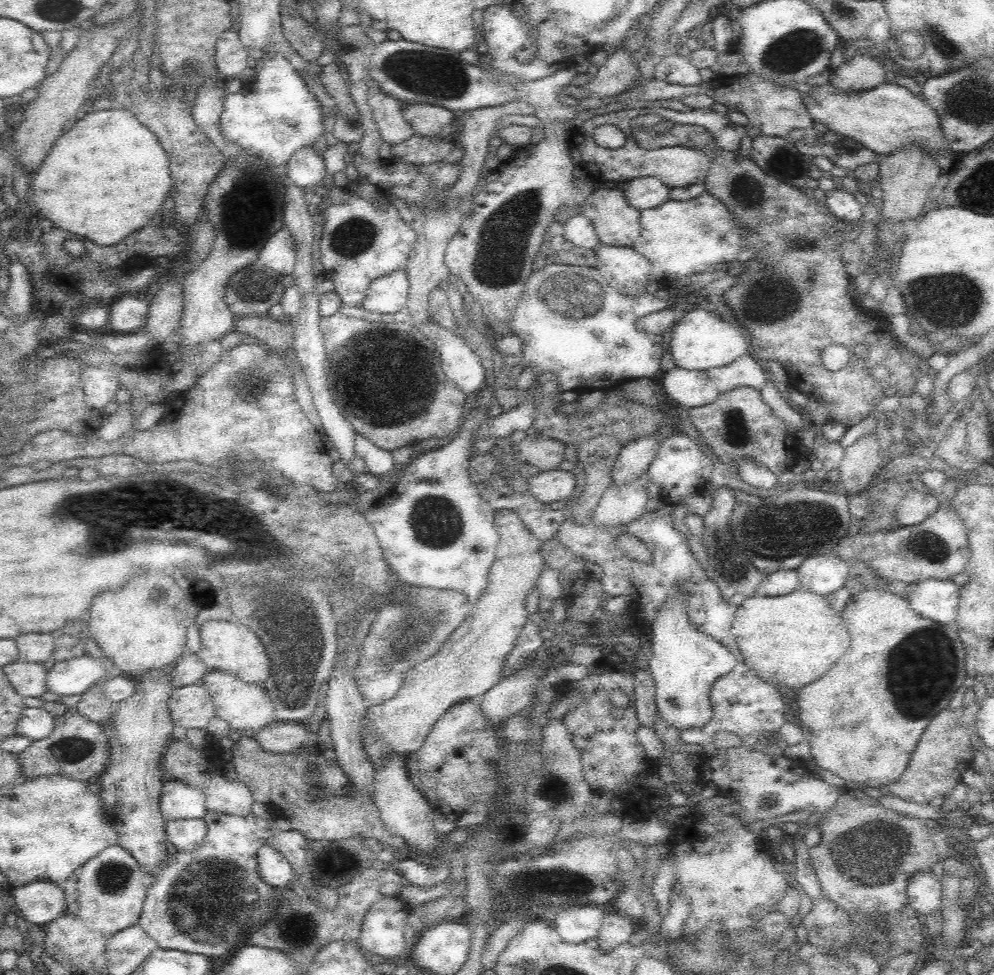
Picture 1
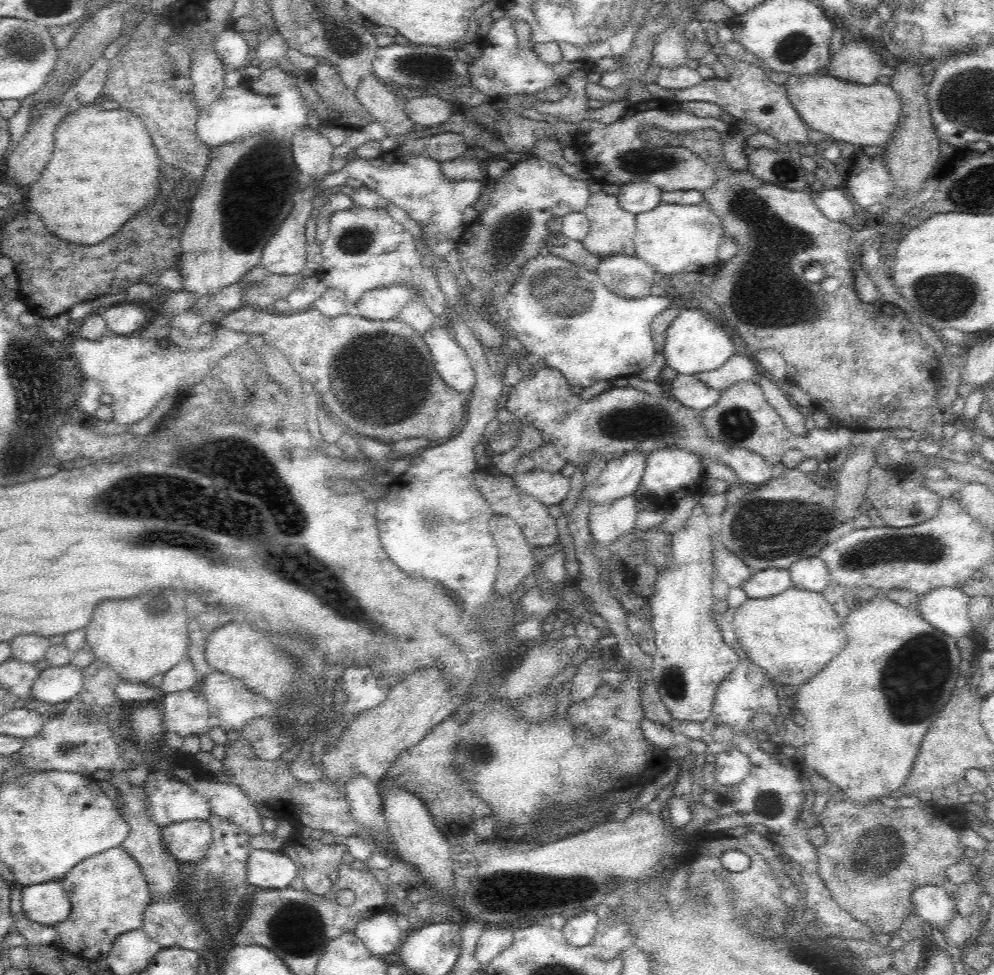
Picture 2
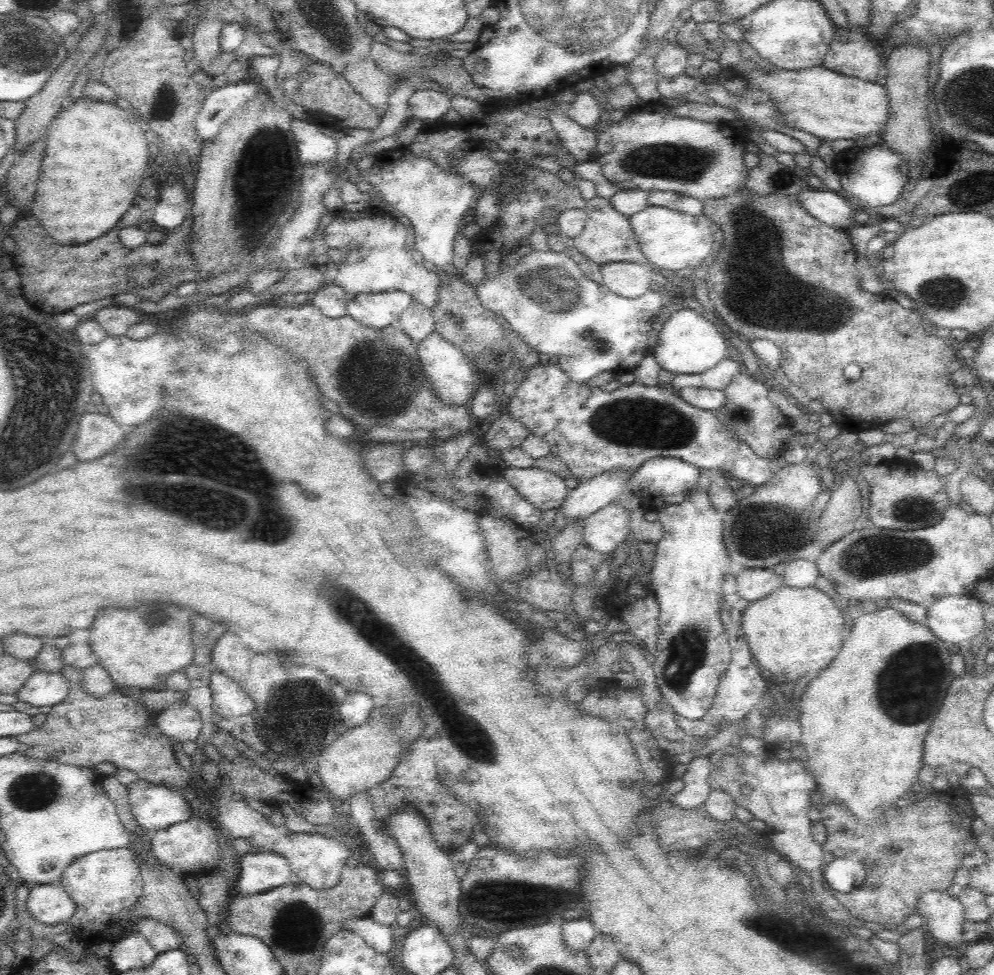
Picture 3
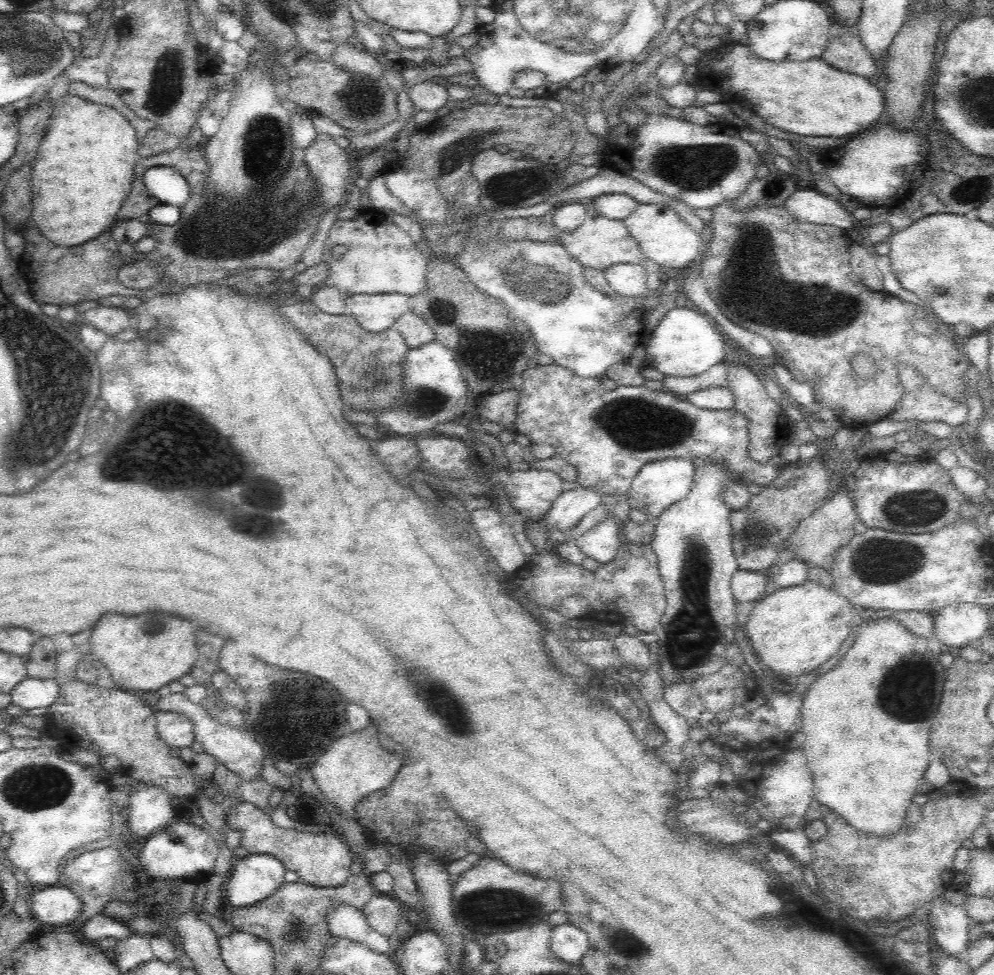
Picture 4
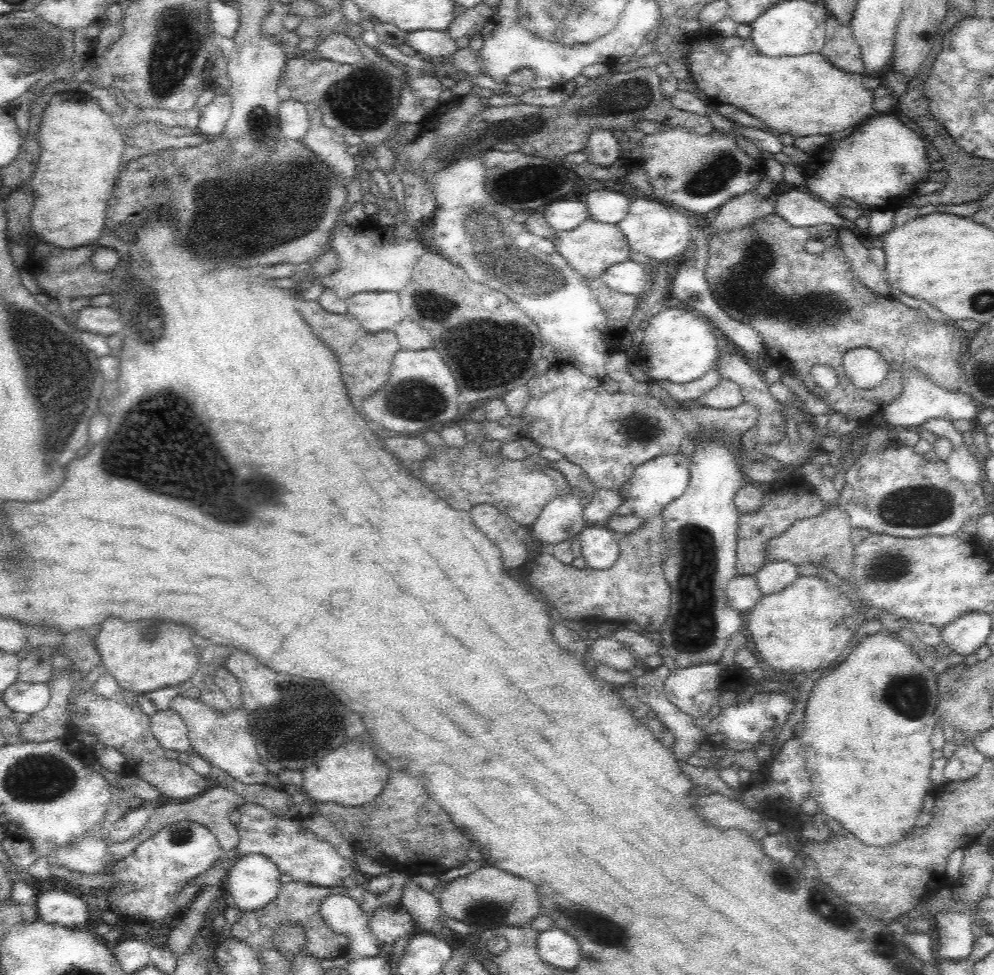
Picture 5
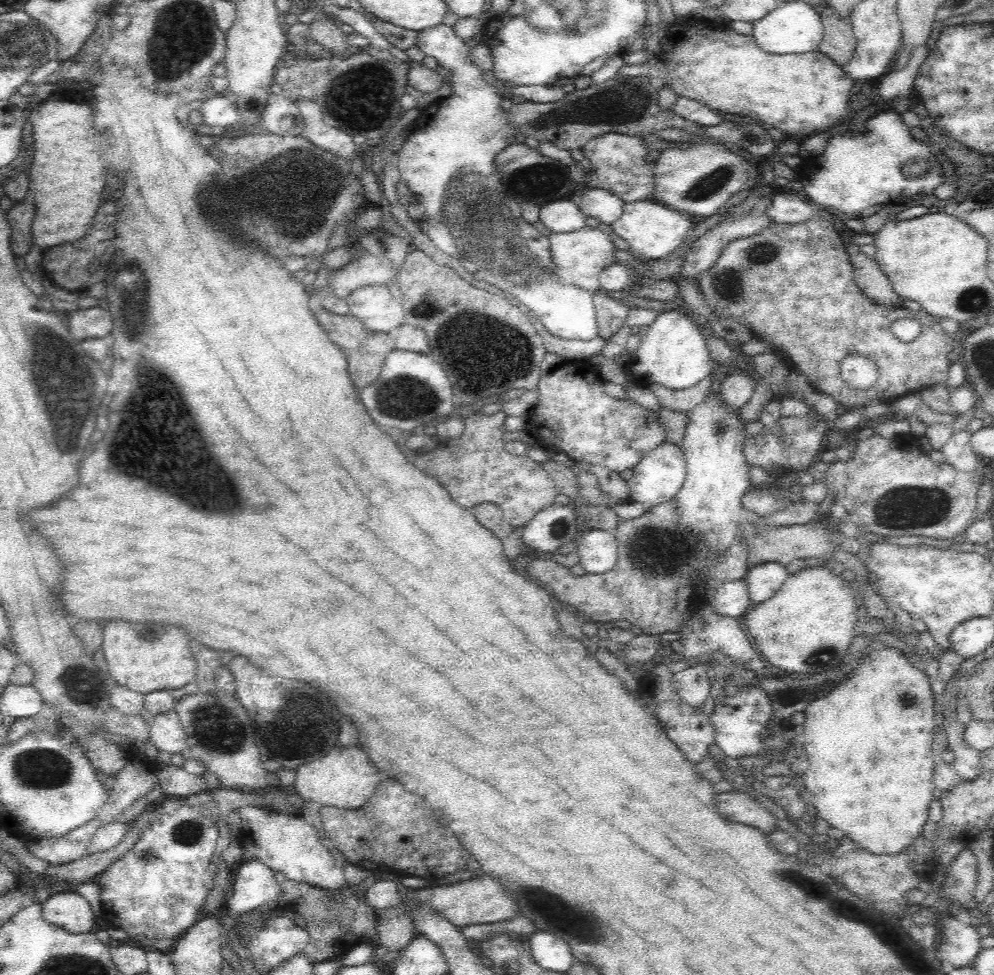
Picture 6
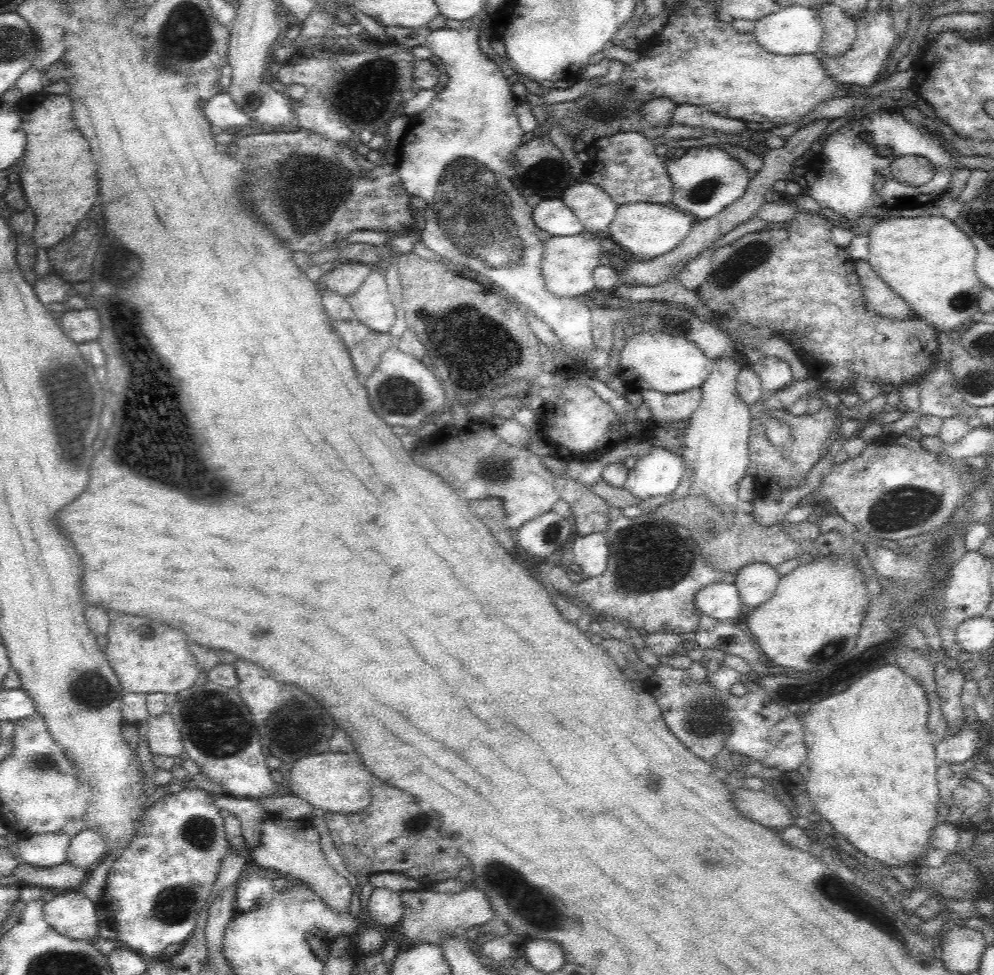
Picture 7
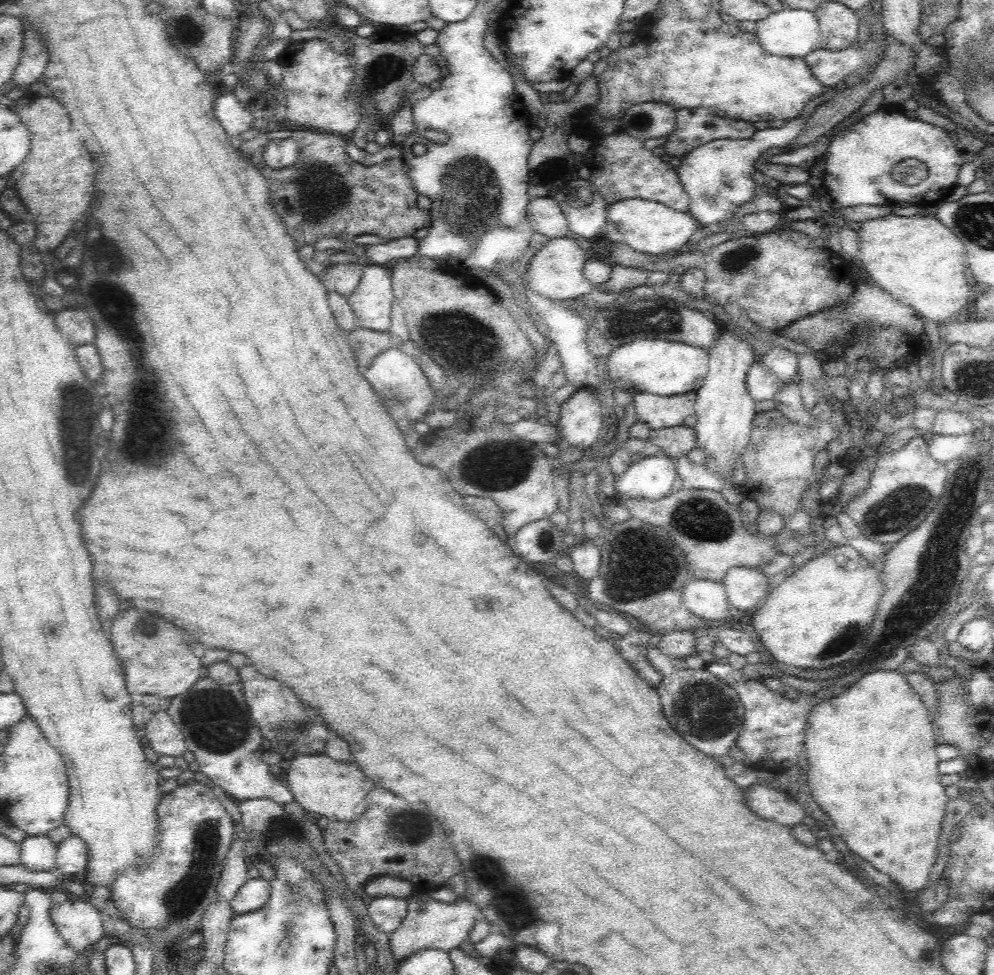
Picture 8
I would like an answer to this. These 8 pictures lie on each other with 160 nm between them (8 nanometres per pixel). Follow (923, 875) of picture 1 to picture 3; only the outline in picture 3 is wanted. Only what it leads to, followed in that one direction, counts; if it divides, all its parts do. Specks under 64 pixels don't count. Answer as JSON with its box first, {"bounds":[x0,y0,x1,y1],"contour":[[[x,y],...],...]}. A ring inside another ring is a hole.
{"bounds":[916,890,965,944],"contour":[[[930,890],[922,894],[916,911],[922,915],[930,936],[946,944],[961,942],[965,910],[958,898],[952,897],[947,890]]]}

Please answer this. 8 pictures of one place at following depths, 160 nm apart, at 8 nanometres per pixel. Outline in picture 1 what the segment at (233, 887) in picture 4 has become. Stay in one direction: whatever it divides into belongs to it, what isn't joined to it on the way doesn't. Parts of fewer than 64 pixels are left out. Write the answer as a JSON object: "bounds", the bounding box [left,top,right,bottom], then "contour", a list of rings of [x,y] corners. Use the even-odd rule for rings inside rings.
{"bounds":[257,845,294,891],"contour":[[[272,845],[261,846],[257,850],[257,861],[262,880],[278,891],[291,886],[291,879],[294,876],[292,865],[289,860],[278,852]]]}

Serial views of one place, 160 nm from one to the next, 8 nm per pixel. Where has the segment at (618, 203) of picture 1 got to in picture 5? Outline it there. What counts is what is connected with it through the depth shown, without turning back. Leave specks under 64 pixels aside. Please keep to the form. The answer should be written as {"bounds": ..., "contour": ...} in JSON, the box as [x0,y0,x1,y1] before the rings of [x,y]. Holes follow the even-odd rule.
{"bounds":[549,218,634,279],"contour":[[[590,218],[581,222],[576,228],[555,231],[549,239],[555,244],[556,250],[563,256],[566,263],[586,279],[598,278],[610,266],[634,258],[630,245],[618,225],[596,222]]]}

